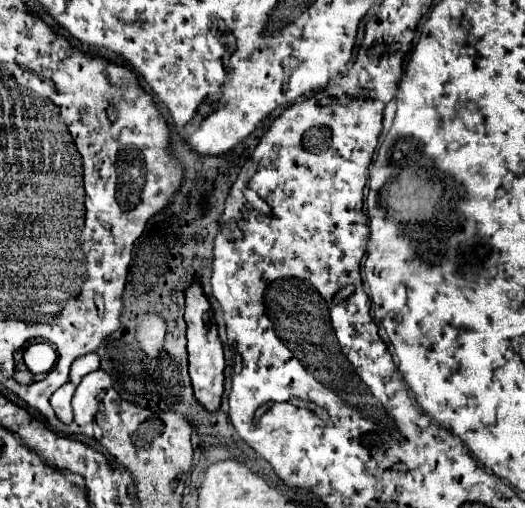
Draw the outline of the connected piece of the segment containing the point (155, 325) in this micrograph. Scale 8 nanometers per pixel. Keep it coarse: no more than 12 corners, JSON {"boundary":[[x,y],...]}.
{"boundary":[[154,315],[138,317],[136,339],[148,357],[164,345],[166,323]]}

